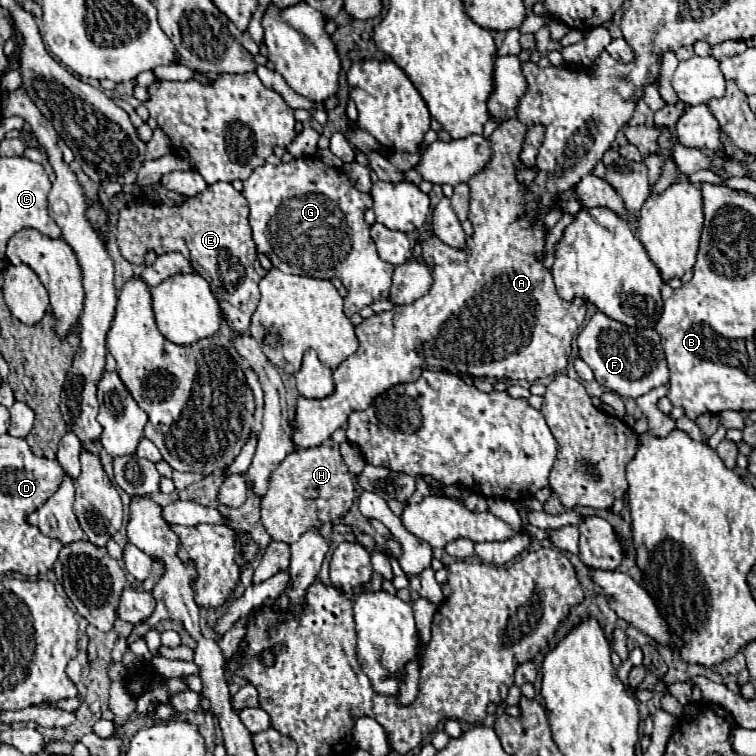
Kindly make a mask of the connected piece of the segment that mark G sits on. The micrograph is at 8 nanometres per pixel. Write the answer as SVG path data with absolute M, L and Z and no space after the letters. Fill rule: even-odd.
M300 157L280 165L264 163L260 169L256 169L256 173L252 173L252 177L244 181L242 193L246 193L246 201L250 205L250 227L254 231L256 249L258 253L264 253L274 267L284 273L308 275L316 279L338 277L348 289L348 295L344 297L346 317L352 317L374 301L388 299L394 267L378 257L376 245L370 239L368 225L364 221L364 209L370 207L372 201L350 183L344 171L326 167L318 157Z

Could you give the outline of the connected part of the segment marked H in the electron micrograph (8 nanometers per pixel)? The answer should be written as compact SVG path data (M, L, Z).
M324 443L320 447L298 449L290 453L276 473L272 473L272 481L264 501L260 501L262 525L274 541L294 543L304 533L304 529L320 527L330 519L328 509L338 509L338 517L344 515L354 501L354 483L348 467L344 465L338 445Z

